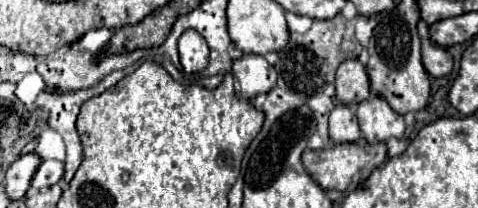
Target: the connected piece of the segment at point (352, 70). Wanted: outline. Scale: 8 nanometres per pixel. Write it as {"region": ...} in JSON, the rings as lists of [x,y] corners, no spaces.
{"region":[[[346,59],[336,71],[336,95],[346,105],[360,103],[370,97],[370,79],[366,67],[358,59]]]}

